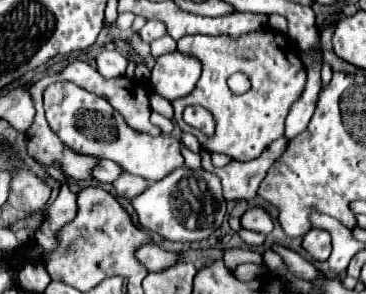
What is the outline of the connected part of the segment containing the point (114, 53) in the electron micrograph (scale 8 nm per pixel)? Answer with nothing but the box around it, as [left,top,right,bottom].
[96,50,128,78]

